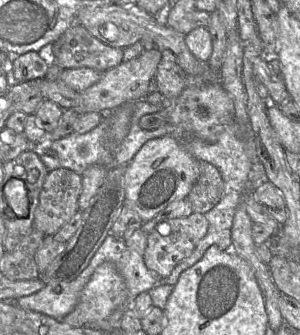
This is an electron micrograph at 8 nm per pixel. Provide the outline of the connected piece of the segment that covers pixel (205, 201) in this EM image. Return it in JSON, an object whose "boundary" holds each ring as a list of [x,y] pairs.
{"boundary":[[[198,160],[199,174],[193,184],[187,199],[192,211],[205,214],[222,198],[224,181],[220,171],[213,164]]]}

